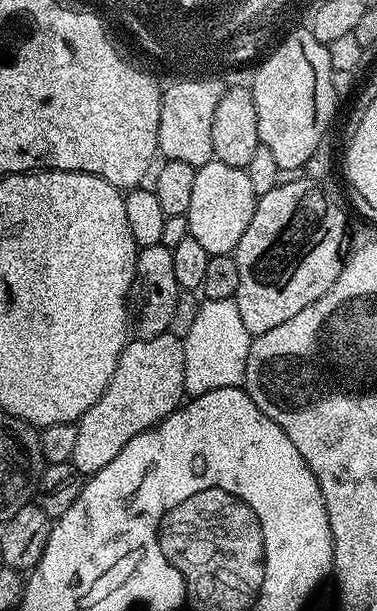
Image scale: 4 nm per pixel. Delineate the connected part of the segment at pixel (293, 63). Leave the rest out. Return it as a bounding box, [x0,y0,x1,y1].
[250,30,338,174]

